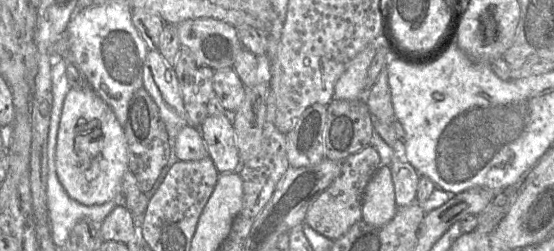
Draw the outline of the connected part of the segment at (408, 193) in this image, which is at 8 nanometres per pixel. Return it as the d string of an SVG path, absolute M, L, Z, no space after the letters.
M396 158L389 167L391 169L395 200L398 208L415 202L421 175L404 158Z

